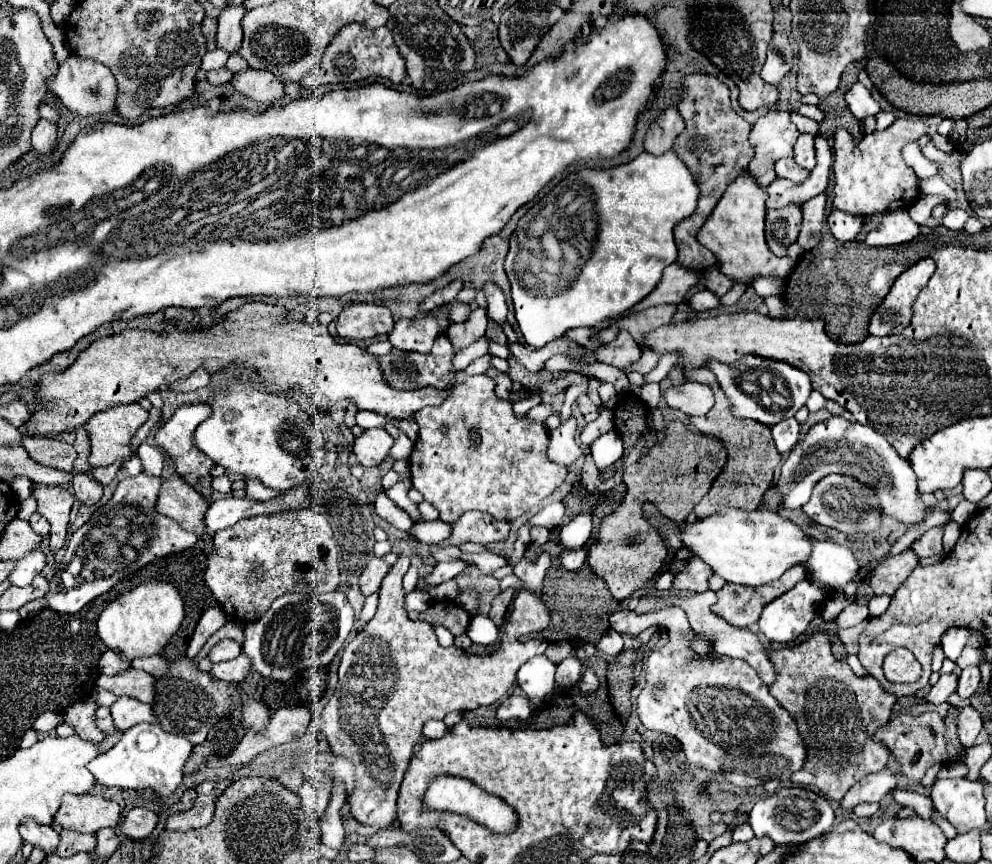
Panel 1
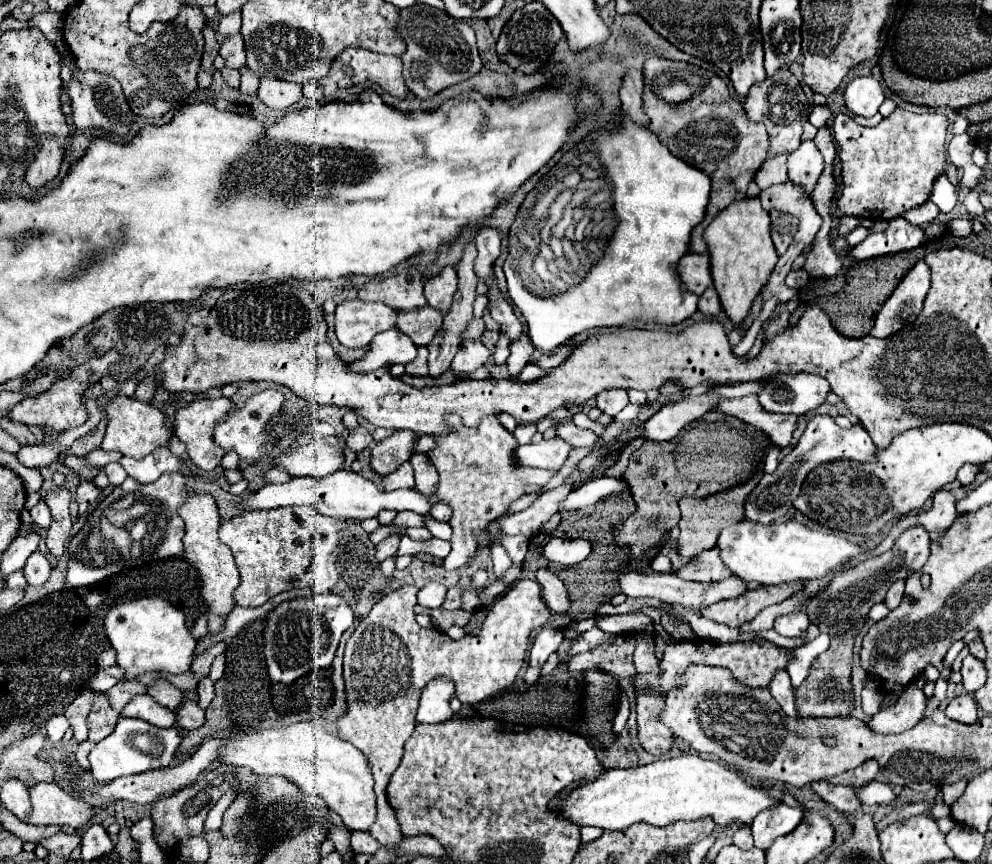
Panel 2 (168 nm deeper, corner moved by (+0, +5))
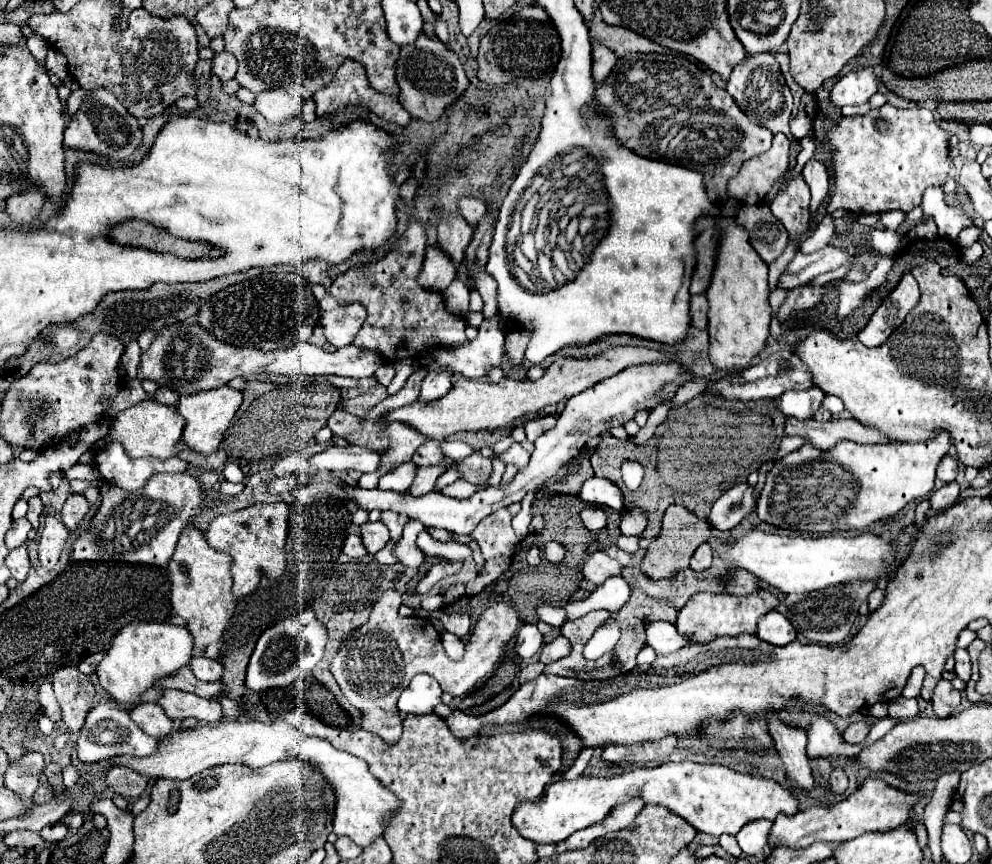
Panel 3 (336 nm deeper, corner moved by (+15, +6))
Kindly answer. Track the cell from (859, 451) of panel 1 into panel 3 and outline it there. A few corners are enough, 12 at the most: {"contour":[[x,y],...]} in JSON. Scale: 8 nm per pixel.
{"contour":[[739,483],[725,491],[709,523],[731,531],[757,507],[759,489]]}

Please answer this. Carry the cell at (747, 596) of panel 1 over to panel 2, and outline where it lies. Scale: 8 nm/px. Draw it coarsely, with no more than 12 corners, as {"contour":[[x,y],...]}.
{"contour":[[800,584],[760,586],[704,606],[718,624],[740,628],[760,610],[794,596]]}

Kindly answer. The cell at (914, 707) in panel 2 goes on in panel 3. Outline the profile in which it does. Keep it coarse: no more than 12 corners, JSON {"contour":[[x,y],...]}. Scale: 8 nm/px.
{"contour":[[851,723],[845,729],[845,741],[863,743],[873,723]]}

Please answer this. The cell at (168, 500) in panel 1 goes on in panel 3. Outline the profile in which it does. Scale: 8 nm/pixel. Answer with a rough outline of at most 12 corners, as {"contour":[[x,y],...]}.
{"contour":[[189,523],[169,561],[193,655],[219,659],[231,557]]}

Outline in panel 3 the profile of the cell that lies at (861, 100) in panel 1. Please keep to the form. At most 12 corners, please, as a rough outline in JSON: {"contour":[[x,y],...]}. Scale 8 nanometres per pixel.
{"contour":[[873,69],[843,75],[831,89],[833,107],[863,105],[877,93]]}

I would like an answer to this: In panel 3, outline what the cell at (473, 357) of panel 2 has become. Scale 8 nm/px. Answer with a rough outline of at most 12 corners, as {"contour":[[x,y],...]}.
{"contour":[[449,369],[431,371],[421,385],[421,401],[443,397],[453,387]]}

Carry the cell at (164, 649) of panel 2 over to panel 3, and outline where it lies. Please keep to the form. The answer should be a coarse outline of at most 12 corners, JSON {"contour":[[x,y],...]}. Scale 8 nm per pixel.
{"contour":[[125,625],[97,667],[101,687],[135,705],[191,661],[185,627]]}

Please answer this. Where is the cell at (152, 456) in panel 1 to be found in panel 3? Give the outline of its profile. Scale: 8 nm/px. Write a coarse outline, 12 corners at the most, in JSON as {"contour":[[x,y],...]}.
{"contour":[[109,443],[95,455],[99,473],[113,485],[141,489],[155,473],[183,473],[187,463],[131,459]]}

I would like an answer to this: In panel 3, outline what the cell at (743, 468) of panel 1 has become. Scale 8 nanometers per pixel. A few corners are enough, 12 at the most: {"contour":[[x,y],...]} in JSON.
{"contour":[[669,505],[641,571],[671,577],[709,541],[713,525]]}

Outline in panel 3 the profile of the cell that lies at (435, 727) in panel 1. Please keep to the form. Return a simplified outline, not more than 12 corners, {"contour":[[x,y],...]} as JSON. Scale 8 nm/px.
{"contour":[[419,673],[401,693],[405,715],[433,713],[443,691],[431,675]]}

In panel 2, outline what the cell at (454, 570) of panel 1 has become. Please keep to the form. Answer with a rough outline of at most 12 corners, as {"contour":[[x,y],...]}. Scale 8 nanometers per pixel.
{"contour":[[498,416],[434,436],[436,496],[454,514],[446,570],[476,534],[554,472],[520,466]]}

